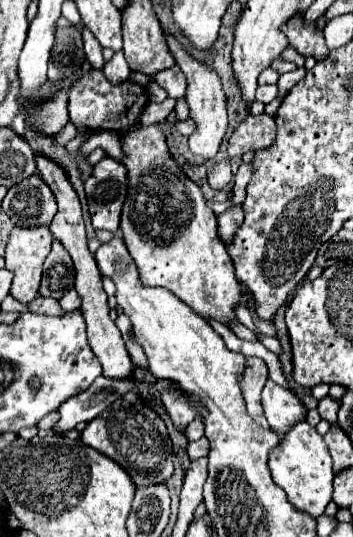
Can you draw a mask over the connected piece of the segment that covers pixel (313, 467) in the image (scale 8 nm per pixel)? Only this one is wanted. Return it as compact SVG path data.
M300 422L300 426L294 426L290 434L286 434L276 450L270 454L270 472L274 482L286 492L292 506L300 512L310 514L312 518L318 518L324 514L324 508L332 500L332 458L328 454L328 448L324 446L322 436L312 428L308 422Z

